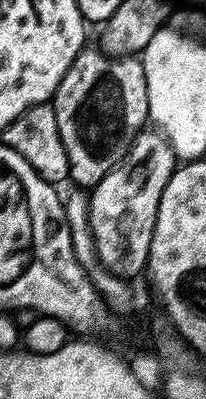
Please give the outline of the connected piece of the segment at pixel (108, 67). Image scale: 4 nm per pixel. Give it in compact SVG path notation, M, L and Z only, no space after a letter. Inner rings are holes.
M108 56L103 58L103 69L97 71L97 77L87 83L83 97L60 97L54 93L51 104L55 111L55 123L59 125L59 139L63 139L63 151L67 151L68 180L74 181L77 187L94 187L103 180L125 160L134 139L142 131L138 125L129 125L129 117L125 117L125 93L121 93L121 81L117 81L117 59Z

